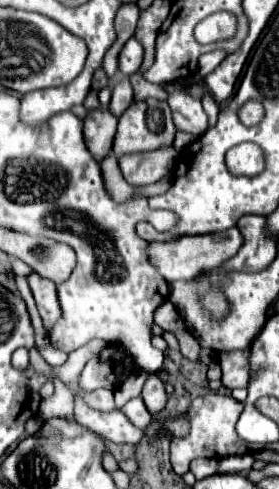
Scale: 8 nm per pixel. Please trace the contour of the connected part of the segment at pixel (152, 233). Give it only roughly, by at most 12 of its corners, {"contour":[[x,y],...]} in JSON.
{"contour":[[147,221],[137,223],[135,231],[145,241],[169,241],[167,233],[155,231]]}

